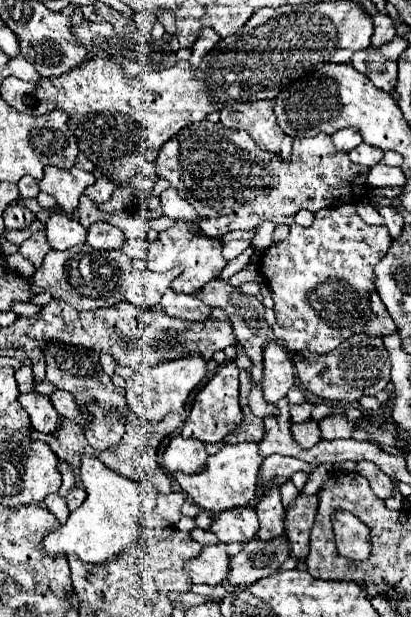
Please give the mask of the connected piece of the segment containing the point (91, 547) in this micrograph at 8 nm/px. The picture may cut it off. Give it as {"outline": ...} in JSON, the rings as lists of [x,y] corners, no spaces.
{"outline":[[[88,455],[82,457],[80,479],[84,483],[88,497],[76,511],[70,513],[68,521],[58,531],[50,533],[42,541],[44,555],[48,555],[50,559],[76,555],[78,559],[88,561],[88,563],[104,563],[106,559],[110,559],[138,543],[144,515],[156,507],[158,495],[165,494],[158,493],[146,481],[126,479],[126,477],[110,471],[98,459],[88,457]]]}

